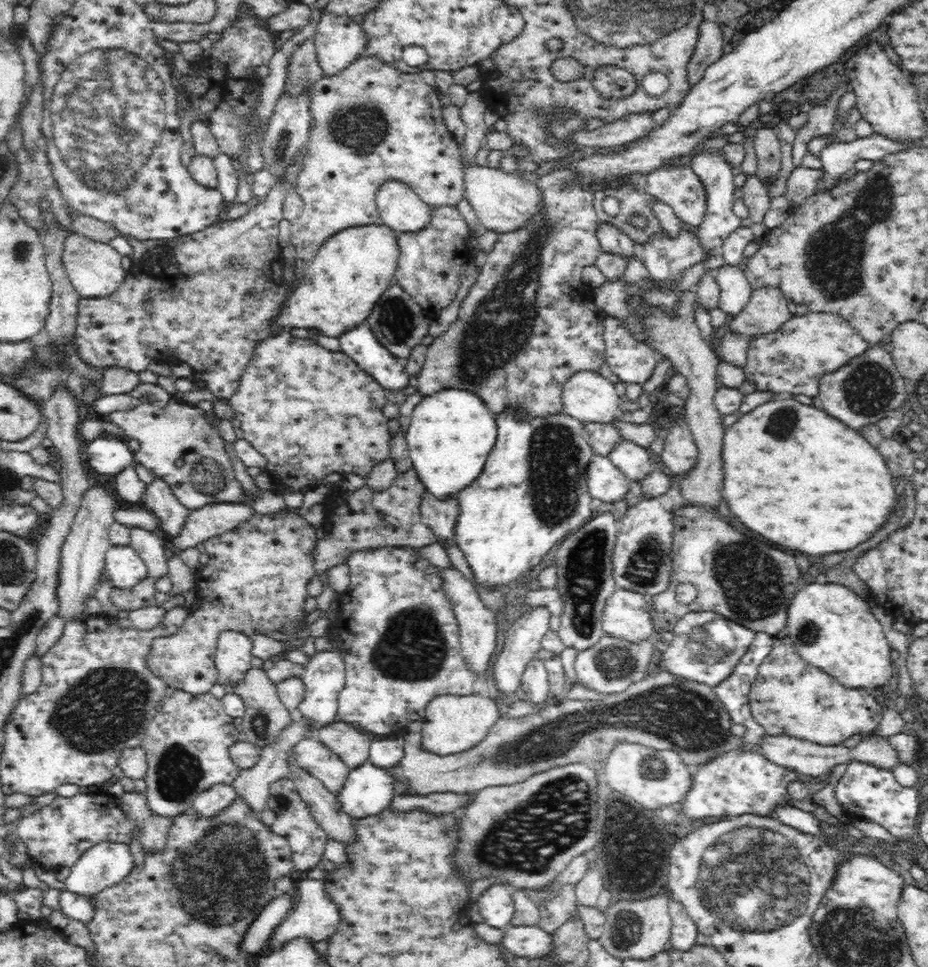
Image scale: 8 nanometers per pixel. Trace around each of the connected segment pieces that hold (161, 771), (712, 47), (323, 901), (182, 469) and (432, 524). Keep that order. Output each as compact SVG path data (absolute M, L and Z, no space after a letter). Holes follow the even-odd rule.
M175 689L146 727L141 747L147 758L147 801L154 813L175 817L192 809L195 798L212 785L233 784L241 768L230 758L228 747L240 733L224 710L221 699L211 693L190 694Z
M703 20L698 28L698 40L688 64L688 81L696 84L710 64L716 62L722 56L724 48L724 36L716 22Z
M304 876L296 881L295 905L289 912L288 917L277 927L275 934L267 944L272 950L290 938L312 938L313 942L326 941L338 931L342 923L340 905L332 899L332 895L326 889L325 881L307 879Z
M140 382L129 392L129 396L139 399L148 392L156 394L156 404L135 404L105 416L106 420L114 422L129 439L136 439L140 443L140 450L135 452L136 464L152 471L156 478L162 478L170 486L176 499L191 511L215 503L242 503L242 486L235 478L232 462L226 454L226 441L220 437L217 427L210 424L215 422L217 425L218 418L235 417L228 400L214 401L214 418L217 419L207 420L203 410L168 394L158 383ZM179 458L183 458L182 466L175 464Z
M426 490L422 493L421 518L428 527L438 536L438 543L448 539L452 545L453 530L459 514L459 505L456 496L437 498L432 492Z

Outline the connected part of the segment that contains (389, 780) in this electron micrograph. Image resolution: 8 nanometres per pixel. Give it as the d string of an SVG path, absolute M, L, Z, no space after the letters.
M365 761L358 768L351 769L348 773L345 783L335 794L337 808L341 813L351 818L360 818L376 816L384 809L388 809L392 799L395 796L395 787L393 786L393 778L382 768L370 766Z

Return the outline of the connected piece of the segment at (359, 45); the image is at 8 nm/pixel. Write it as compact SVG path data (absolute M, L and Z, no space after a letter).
M322 10L313 40L324 76L338 74L350 66L364 55L369 41L364 28L352 17L328 10Z

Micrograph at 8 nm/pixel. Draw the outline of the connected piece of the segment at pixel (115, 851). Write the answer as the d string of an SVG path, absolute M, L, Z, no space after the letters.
M97 842L80 855L64 880L66 890L80 896L94 896L120 882L134 866L128 844Z

